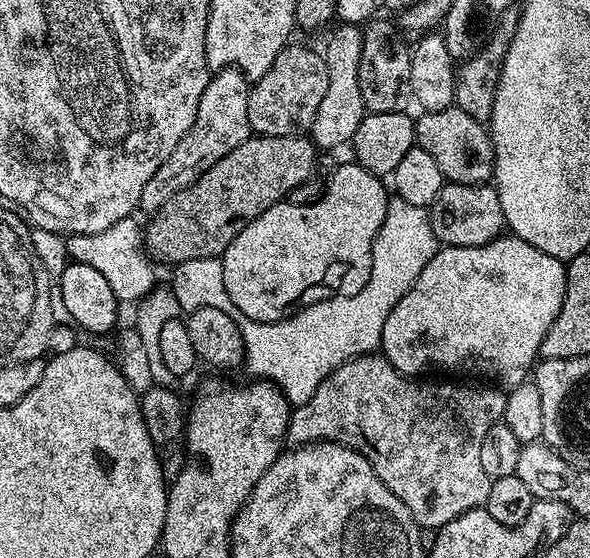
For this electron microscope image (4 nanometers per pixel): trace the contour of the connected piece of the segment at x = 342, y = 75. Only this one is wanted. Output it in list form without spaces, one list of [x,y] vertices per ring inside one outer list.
[[[341,23],[331,32],[326,42],[324,57],[328,68],[328,88],[324,91],[324,100],[320,100],[320,108],[316,108],[316,116],[308,131],[315,147],[323,151],[334,150],[345,142],[346,145],[353,143],[356,128],[360,128],[360,120],[364,120],[368,113],[364,96],[360,96],[362,32],[361,25]]]

